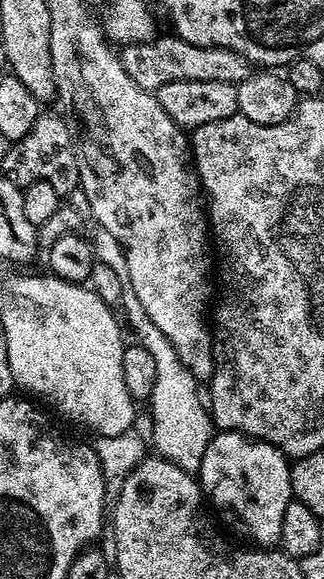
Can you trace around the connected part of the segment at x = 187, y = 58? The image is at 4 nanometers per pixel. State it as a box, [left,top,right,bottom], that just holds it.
[118,36,253,92]

